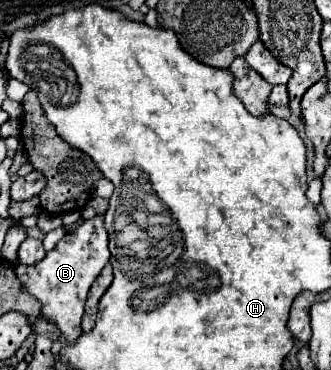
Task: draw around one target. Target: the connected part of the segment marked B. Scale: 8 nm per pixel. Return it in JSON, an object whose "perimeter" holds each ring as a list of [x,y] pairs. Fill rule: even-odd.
{"perimeter":[[[95,215],[89,221],[83,221],[77,229],[69,231],[55,249],[51,249],[43,261],[35,265],[17,265],[17,277],[23,287],[41,301],[43,317],[57,323],[65,341],[71,345],[75,337],[81,335],[81,317],[85,307],[85,297],[91,283],[99,277],[101,269],[107,265],[111,253],[107,247],[107,231],[103,225],[103,217]]]}

